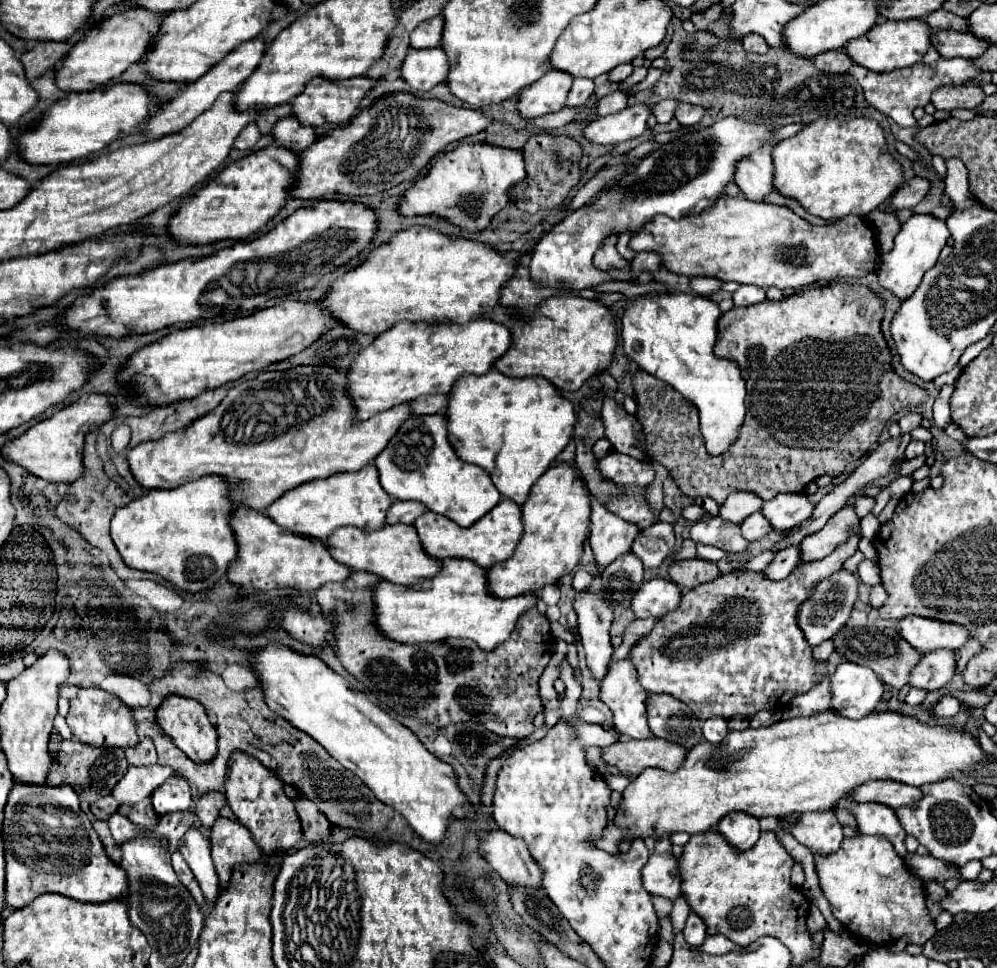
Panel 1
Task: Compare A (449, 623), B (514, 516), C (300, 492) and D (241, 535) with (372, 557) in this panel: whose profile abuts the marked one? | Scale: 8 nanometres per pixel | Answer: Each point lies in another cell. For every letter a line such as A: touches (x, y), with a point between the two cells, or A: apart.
A: touches (416, 582)
B: touches (421, 545)
C: touches (353, 526)
D: touches (333, 557)

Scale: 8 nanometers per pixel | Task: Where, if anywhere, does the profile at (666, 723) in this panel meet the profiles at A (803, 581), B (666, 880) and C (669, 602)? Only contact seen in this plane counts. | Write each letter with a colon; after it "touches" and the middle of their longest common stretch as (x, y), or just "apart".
A: touches (676, 699)
B: apart
C: apart

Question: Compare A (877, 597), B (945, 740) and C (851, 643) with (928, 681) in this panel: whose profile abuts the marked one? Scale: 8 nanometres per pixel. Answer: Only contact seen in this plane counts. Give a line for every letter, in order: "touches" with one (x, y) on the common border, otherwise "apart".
A: apart
B: apart
C: touches (911, 668)

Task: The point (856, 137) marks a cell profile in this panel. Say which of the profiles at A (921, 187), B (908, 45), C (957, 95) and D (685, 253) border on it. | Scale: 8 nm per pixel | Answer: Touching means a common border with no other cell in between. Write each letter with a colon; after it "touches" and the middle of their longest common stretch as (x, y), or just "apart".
A: touches (891, 195)
B: apart
C: apart
D: touches (849, 215)

